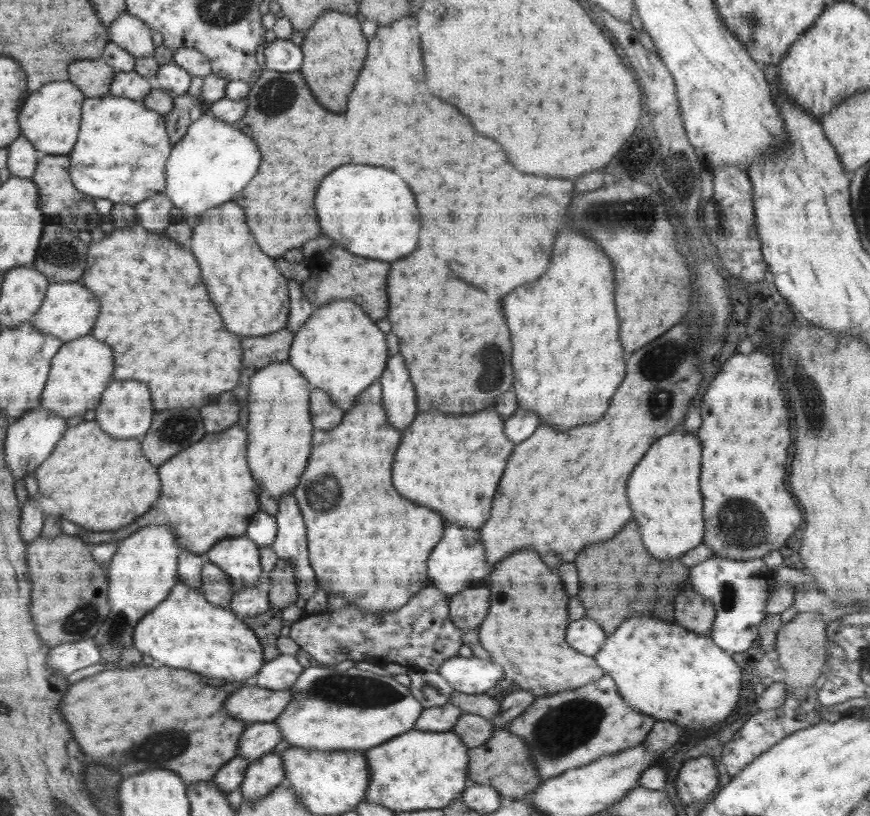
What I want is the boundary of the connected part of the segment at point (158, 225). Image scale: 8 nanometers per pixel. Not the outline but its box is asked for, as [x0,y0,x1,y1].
[133,193,172,232]

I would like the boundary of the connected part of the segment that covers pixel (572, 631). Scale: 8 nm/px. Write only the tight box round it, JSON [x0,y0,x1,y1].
[565,616,606,657]

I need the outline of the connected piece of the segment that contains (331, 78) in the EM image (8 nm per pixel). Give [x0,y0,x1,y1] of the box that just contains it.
[299,9,369,112]

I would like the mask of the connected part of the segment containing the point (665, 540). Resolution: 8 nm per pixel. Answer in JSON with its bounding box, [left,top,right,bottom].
[628,430,704,559]

